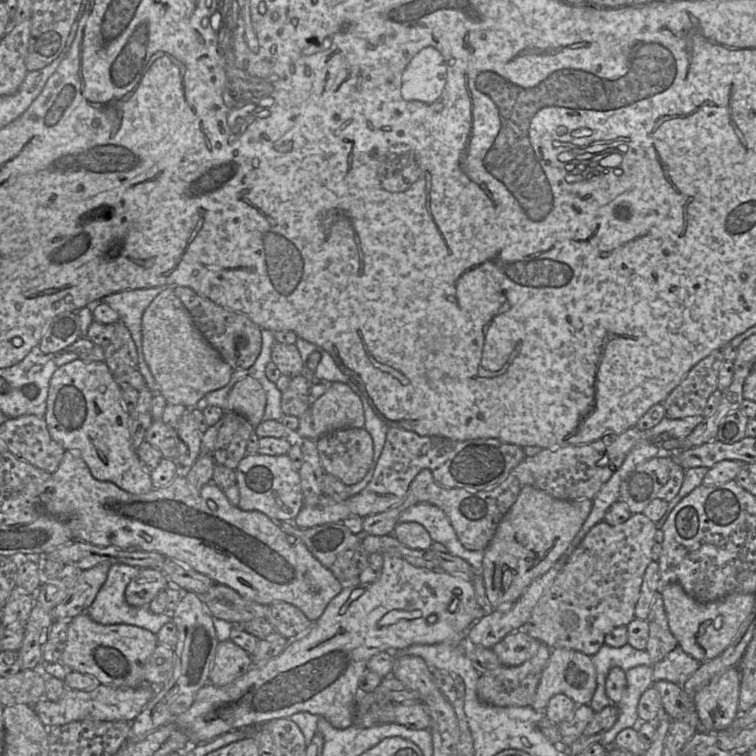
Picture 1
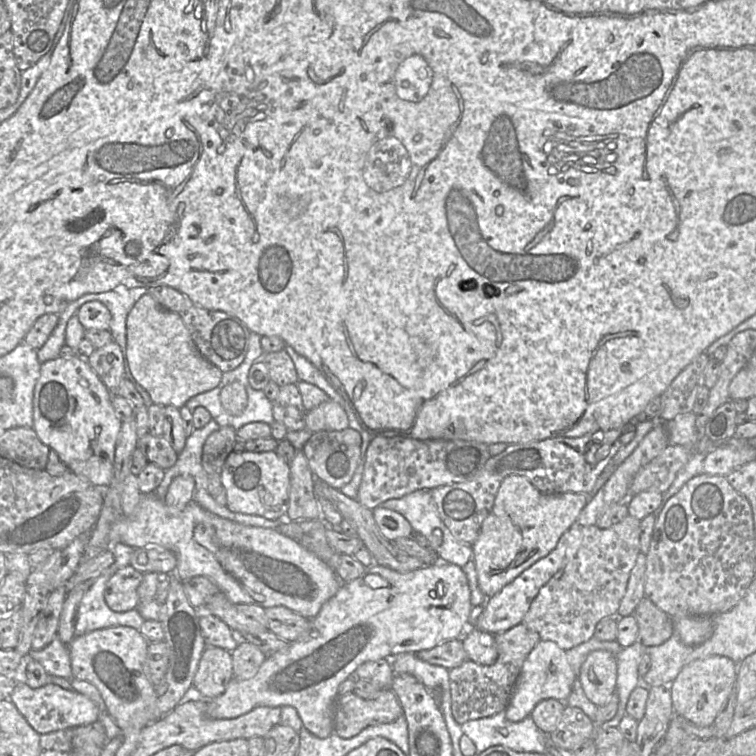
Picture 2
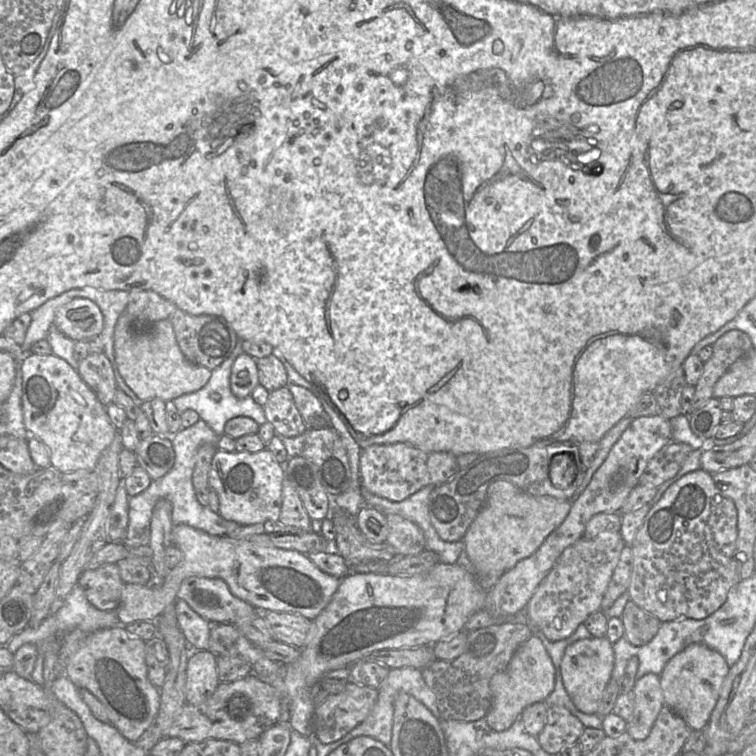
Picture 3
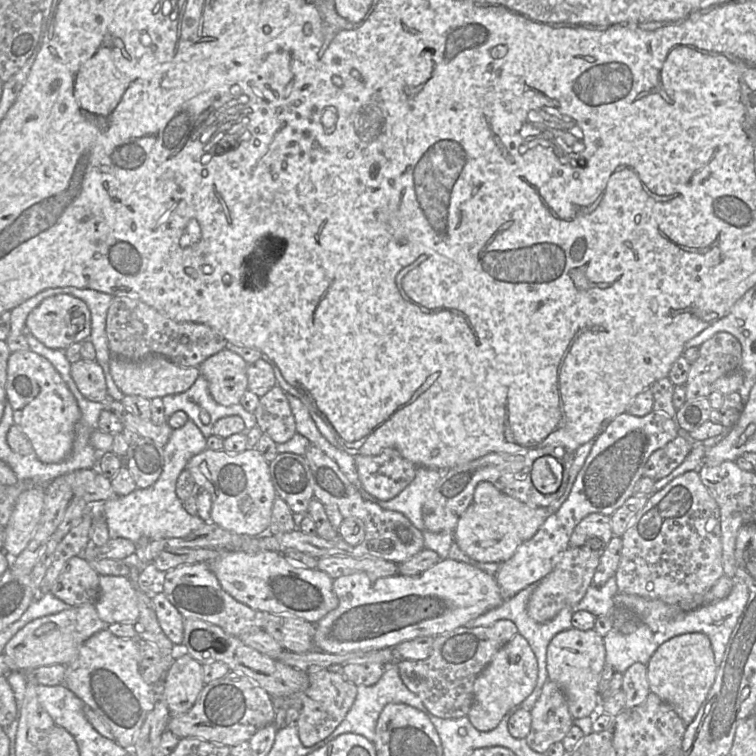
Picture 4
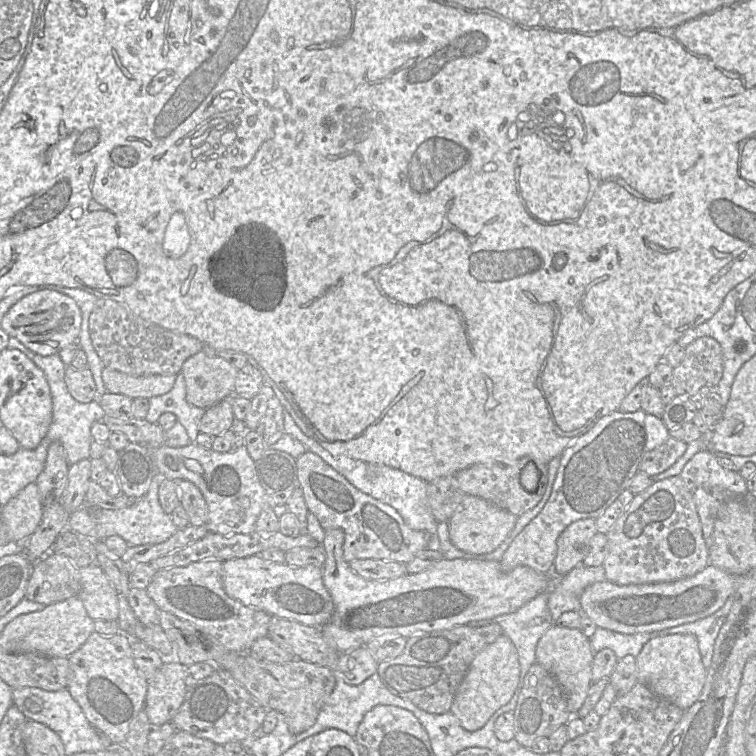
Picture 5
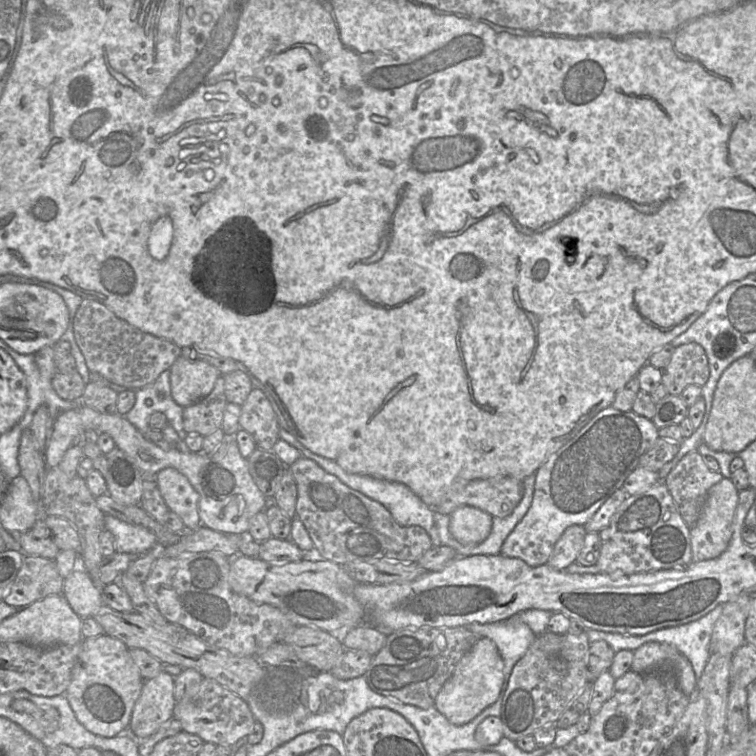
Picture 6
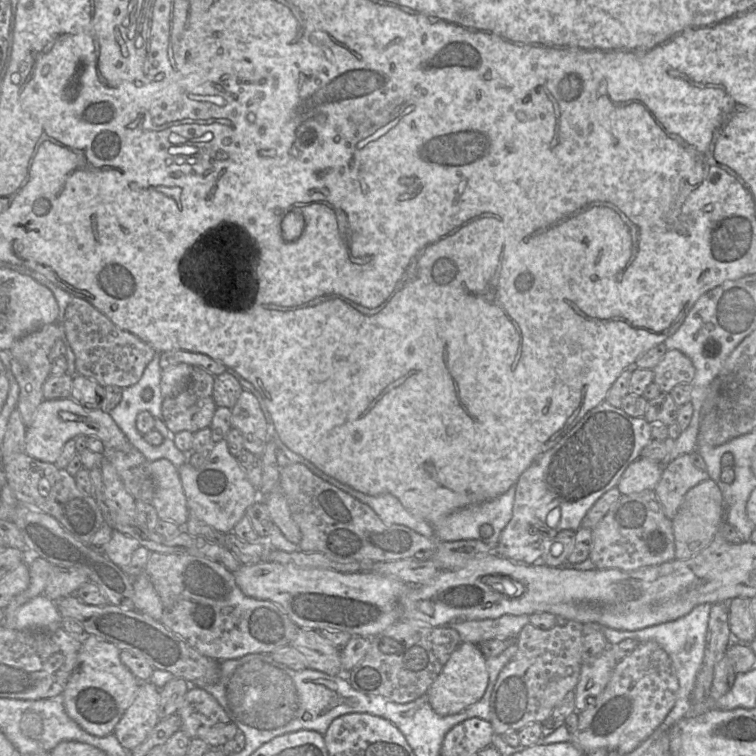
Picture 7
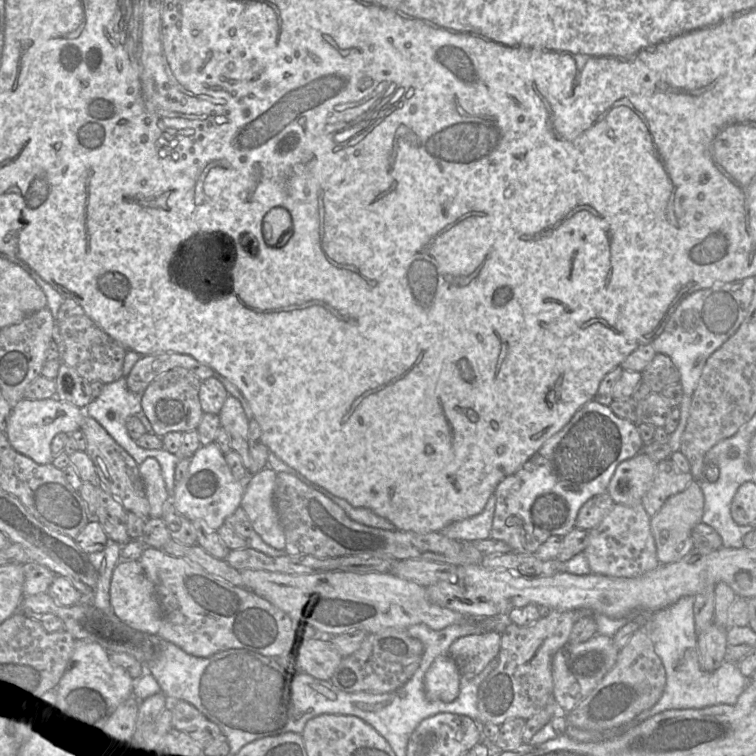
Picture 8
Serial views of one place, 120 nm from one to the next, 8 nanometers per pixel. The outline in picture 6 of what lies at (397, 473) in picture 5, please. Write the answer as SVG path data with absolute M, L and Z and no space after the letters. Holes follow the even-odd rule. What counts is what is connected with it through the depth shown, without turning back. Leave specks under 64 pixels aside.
M279 408L279 410L279 422L282 426L279 428L279 438L285 440L297 448L301 453L301 457L313 460L325 471L339 478L348 487L361 492L370 499L382 504L389 510L392 517L399 525L422 527L428 533L431 539L431 543L434 547L442 545L434 522L434 510L427 506L408 486L400 482L383 480L367 475L349 473L341 468L335 461L311 452L296 440L296 435L291 430L290 418L286 417L282 409Z

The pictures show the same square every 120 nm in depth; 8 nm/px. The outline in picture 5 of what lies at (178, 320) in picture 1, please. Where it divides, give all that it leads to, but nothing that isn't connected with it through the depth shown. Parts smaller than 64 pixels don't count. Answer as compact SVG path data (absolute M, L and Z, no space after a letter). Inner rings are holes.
M105 368L102 379L108 392L124 394L130 398L151 398L169 392L177 375L131 376L123 372Z

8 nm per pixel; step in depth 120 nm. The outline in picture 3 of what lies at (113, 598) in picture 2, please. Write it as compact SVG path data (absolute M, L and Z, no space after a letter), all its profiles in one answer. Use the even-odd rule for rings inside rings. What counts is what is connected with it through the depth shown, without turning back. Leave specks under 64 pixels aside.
M105 564L85 569L78 579L87 600L99 610L116 610L124 586L118 565Z

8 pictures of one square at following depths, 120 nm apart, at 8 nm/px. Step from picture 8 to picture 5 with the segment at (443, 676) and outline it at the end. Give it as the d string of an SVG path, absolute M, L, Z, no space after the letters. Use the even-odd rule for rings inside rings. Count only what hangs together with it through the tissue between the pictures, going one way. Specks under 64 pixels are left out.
M501 635L481 650L470 664L456 690L450 713L455 715L465 730L479 730L499 708L511 700L520 683L520 664L516 647L508 636Z

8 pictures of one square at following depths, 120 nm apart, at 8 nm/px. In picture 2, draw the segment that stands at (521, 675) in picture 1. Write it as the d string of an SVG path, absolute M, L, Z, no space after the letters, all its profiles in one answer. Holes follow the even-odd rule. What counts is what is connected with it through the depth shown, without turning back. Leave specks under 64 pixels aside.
M523 622L507 631L493 635L498 650L498 657L493 664L483 665L466 660L460 666L449 670L451 712L458 724L505 711L524 660L541 640L539 634L528 629Z

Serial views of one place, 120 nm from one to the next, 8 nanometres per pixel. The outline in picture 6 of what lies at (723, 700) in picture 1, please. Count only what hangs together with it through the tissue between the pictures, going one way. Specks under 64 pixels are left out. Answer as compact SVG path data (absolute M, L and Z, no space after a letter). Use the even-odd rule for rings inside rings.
M648 642L633 653L632 668L639 673L669 669L680 690L690 698L695 696L698 678L691 662L675 647L660 642Z

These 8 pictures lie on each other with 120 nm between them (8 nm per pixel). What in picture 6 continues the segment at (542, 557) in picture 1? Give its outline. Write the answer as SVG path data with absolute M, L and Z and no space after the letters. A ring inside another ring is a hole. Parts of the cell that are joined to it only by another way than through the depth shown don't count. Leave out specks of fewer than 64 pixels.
M460 506L449 517L449 530L462 544L480 543L492 530L493 516L472 506Z

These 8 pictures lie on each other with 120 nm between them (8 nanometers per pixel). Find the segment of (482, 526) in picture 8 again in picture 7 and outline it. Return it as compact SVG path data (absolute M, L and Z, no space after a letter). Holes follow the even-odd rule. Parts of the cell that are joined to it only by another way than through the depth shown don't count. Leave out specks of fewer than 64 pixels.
M515 485L495 499L454 511L434 526L436 539L439 542L481 540L496 546L501 532L512 518L514 496ZM485 524L493 528L487 538L480 533Z

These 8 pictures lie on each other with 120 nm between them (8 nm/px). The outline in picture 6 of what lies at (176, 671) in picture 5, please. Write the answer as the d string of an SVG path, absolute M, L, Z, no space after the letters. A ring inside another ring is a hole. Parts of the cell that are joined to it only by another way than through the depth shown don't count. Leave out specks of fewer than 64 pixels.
M162 671L154 678L145 680L141 695L137 700L128 726L128 733L141 741L155 733L160 727L173 718L176 700L174 698L175 677Z

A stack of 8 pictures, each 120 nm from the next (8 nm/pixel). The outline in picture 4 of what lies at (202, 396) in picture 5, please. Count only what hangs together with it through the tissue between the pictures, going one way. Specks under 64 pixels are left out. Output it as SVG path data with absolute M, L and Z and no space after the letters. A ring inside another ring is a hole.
M223 349L199 366L214 400L225 406L235 405L248 388L247 362L238 354Z

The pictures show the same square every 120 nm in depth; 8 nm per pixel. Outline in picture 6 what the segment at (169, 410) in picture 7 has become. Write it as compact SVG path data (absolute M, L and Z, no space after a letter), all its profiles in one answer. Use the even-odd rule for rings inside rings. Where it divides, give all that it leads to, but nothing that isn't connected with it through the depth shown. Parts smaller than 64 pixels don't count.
M220 376L211 393L199 402L183 409L183 427L187 433L207 436L221 428L227 399L224 379Z

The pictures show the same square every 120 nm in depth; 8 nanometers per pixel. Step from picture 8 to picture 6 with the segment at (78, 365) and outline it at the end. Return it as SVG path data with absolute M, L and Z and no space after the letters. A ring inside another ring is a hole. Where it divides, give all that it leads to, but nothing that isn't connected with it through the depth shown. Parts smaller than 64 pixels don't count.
M83 299L72 321L73 334L86 365L91 373L98 373L115 385L137 390L152 384L159 375L170 370L173 363L184 353L184 350L173 342L143 332L125 320L117 317L104 304L94 299Z

